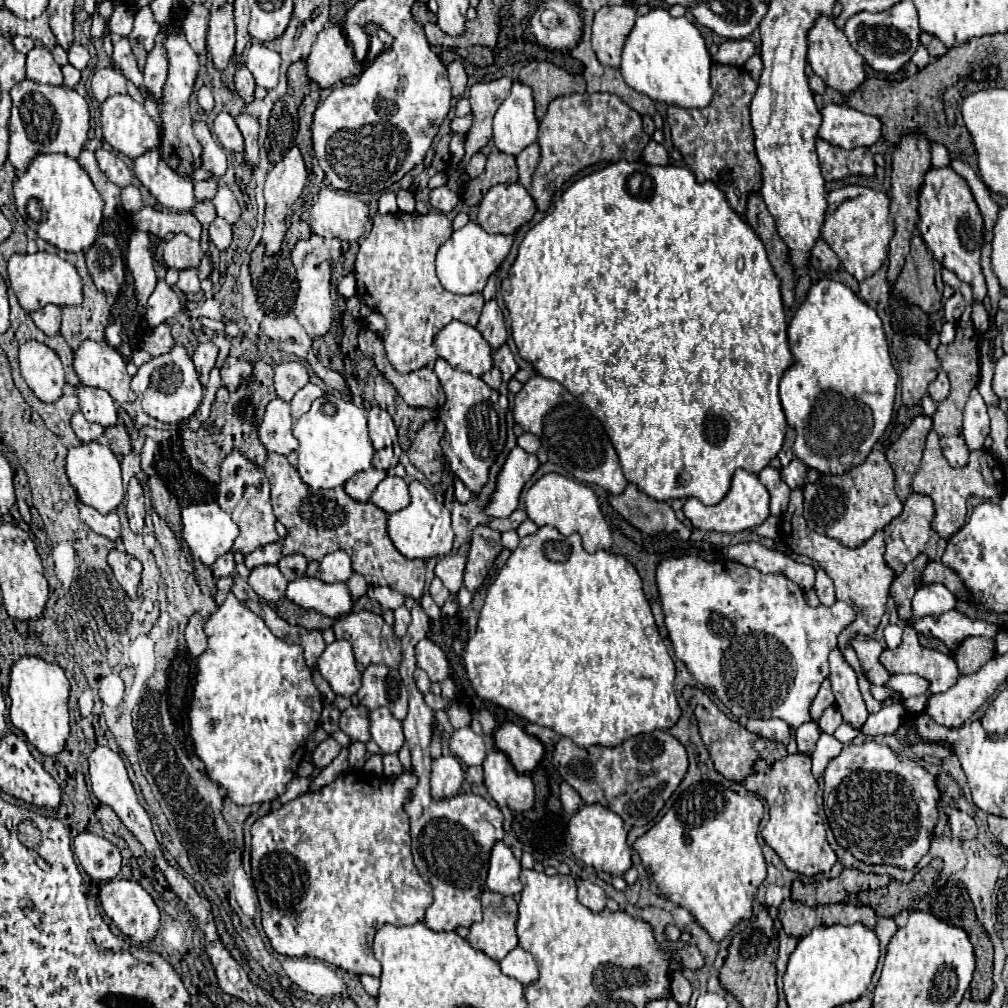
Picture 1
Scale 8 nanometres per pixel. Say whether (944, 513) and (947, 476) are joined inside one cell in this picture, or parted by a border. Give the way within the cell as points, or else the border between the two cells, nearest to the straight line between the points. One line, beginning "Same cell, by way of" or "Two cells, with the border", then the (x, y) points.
Same cell, by way of (938, 484)

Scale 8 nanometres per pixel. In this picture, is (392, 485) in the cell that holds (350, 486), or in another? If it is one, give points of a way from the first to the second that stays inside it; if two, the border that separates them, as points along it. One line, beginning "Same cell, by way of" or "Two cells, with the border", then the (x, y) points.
Two cells, with the border (370, 500), (377, 485), (388, 474)

